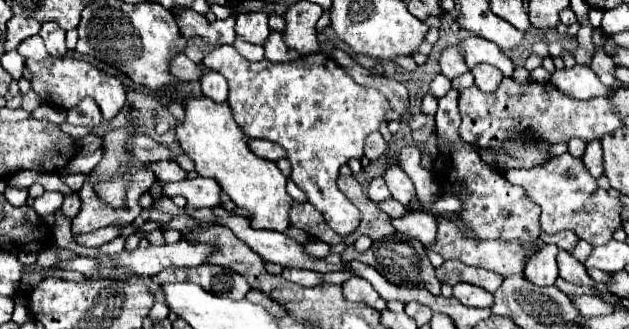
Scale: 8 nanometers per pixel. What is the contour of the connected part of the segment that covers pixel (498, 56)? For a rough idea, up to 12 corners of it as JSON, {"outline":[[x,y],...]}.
{"outline":[[478,36],[458,46],[468,68],[486,62],[512,76],[512,60]]}

